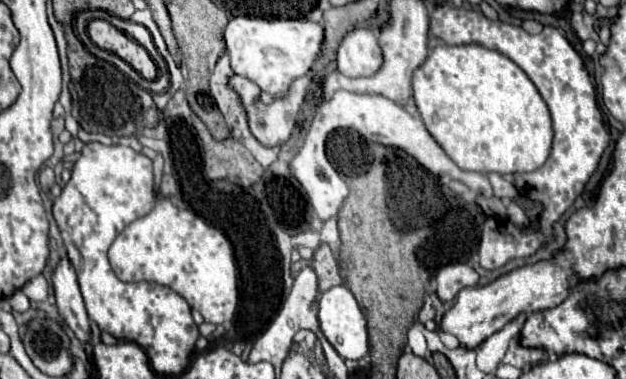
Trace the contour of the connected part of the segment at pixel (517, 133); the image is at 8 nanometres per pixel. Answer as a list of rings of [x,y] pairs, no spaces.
[[[478,44],[436,46],[426,62],[414,72],[412,88],[414,102],[426,130],[462,170],[484,174],[498,172],[504,176],[516,172],[532,172],[540,168],[550,156],[552,120],[546,102],[526,72],[508,56],[496,50],[488,50]]]

